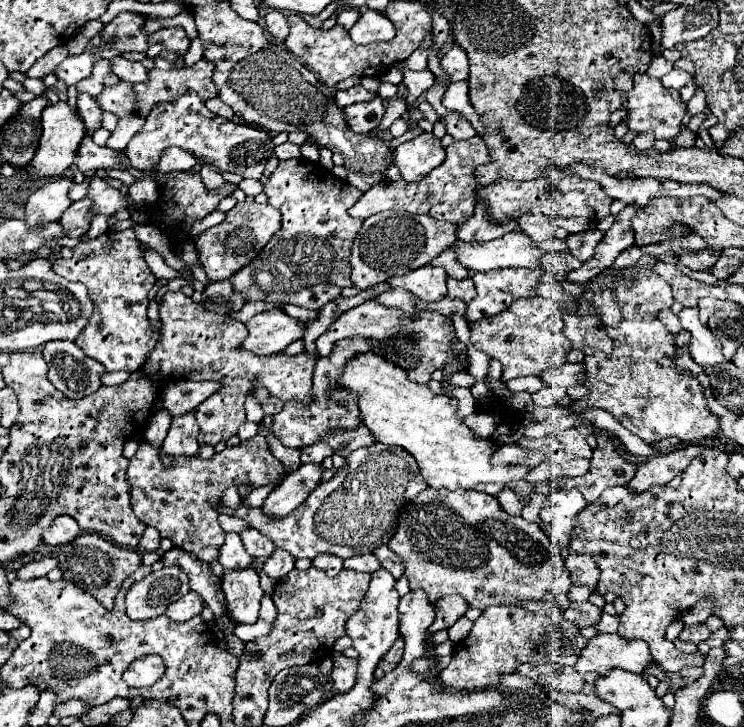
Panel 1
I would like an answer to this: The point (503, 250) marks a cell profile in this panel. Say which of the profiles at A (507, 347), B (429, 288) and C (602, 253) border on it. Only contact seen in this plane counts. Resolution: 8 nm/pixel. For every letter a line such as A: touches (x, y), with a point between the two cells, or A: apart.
A: apart
B: apart
C: apart

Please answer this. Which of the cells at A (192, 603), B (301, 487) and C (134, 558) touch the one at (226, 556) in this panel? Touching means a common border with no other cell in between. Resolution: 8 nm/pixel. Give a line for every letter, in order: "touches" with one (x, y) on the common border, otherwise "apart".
A: apart
B: apart
C: apart

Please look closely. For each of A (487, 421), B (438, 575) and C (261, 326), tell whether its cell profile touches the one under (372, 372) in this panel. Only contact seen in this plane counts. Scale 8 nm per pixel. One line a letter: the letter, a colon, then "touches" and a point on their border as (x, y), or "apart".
A: touches (473, 431)
B: touches (451, 490)
C: apart

